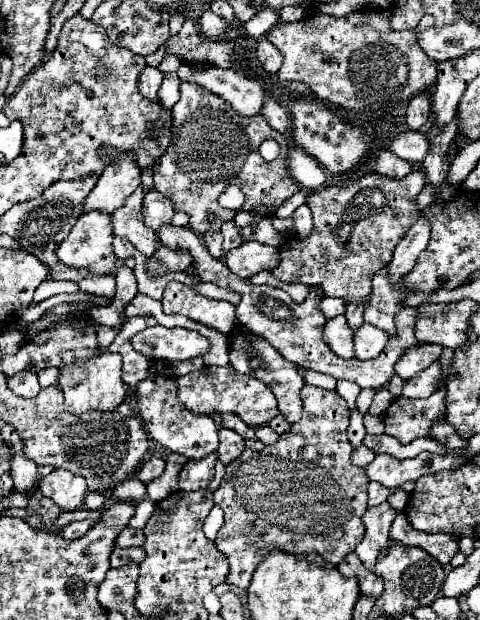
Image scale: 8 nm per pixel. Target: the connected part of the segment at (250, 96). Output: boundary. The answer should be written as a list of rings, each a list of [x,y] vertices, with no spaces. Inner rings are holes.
[[[181,64],[177,70],[179,78],[195,82],[209,92],[221,96],[237,114],[241,116],[257,116],[263,106],[263,90],[257,80],[247,78],[243,72],[233,68],[209,68],[203,72],[195,72],[189,64]]]

